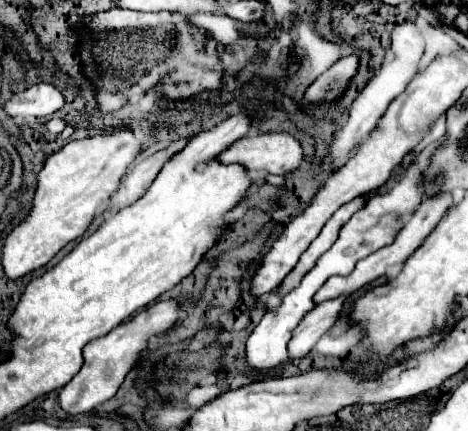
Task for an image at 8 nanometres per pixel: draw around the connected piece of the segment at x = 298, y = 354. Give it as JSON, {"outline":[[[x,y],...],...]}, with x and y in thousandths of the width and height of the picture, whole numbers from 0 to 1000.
{"outline":[[[709,694],[675,708],[654,735],[641,745],[641,754],[624,768],[624,787],[615,796],[615,833],[645,833],[662,819],[671,796],[714,754],[722,740],[735,694]]]}

